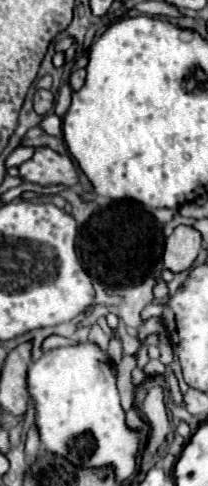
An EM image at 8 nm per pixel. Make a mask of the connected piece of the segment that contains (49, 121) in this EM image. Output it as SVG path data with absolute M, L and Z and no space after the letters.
M47 114L47 116L41 120L39 126L41 126L43 132L49 134L49 136L61 136L61 118L55 116L55 114Z

